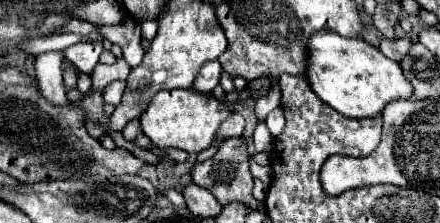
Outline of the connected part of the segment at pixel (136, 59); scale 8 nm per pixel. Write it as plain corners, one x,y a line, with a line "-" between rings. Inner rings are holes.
129,16
129,18
125,20
125,24
121,24
121,26
115,26
115,28
111,28
111,26
99,26
99,28
101,28
103,36
105,36
111,44
121,46
123,58
125,58
125,62
127,62
131,68
135,68
137,64
141,64
145,50
143,50
143,46
141,46
141,24
139,24
137,20
133,20
133,18

